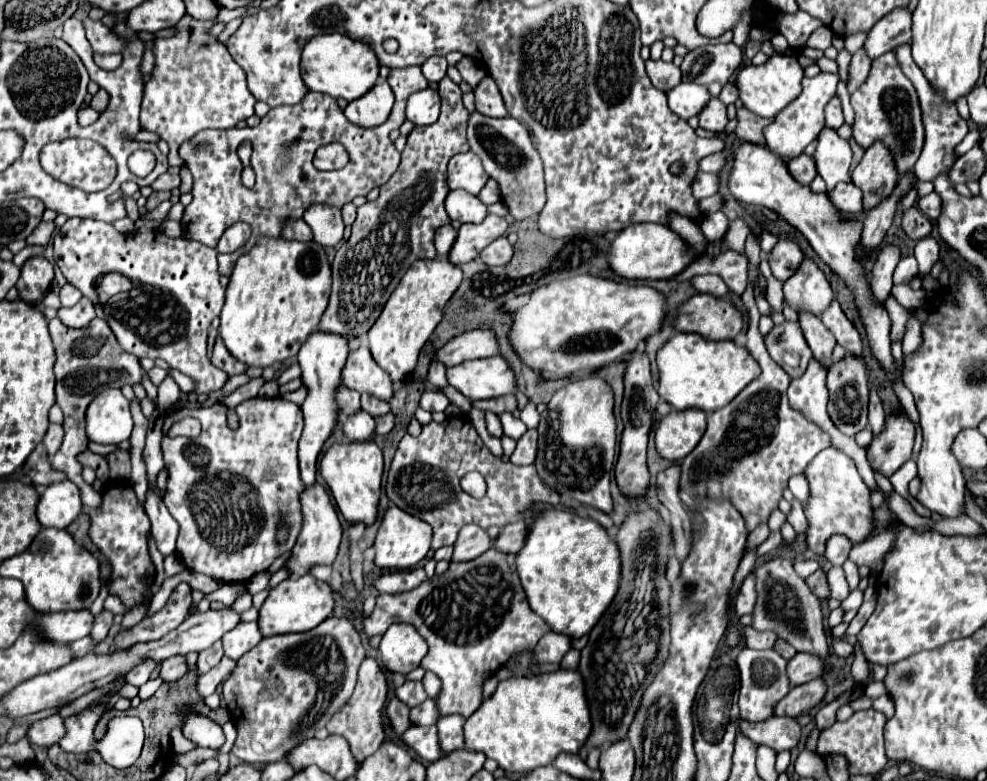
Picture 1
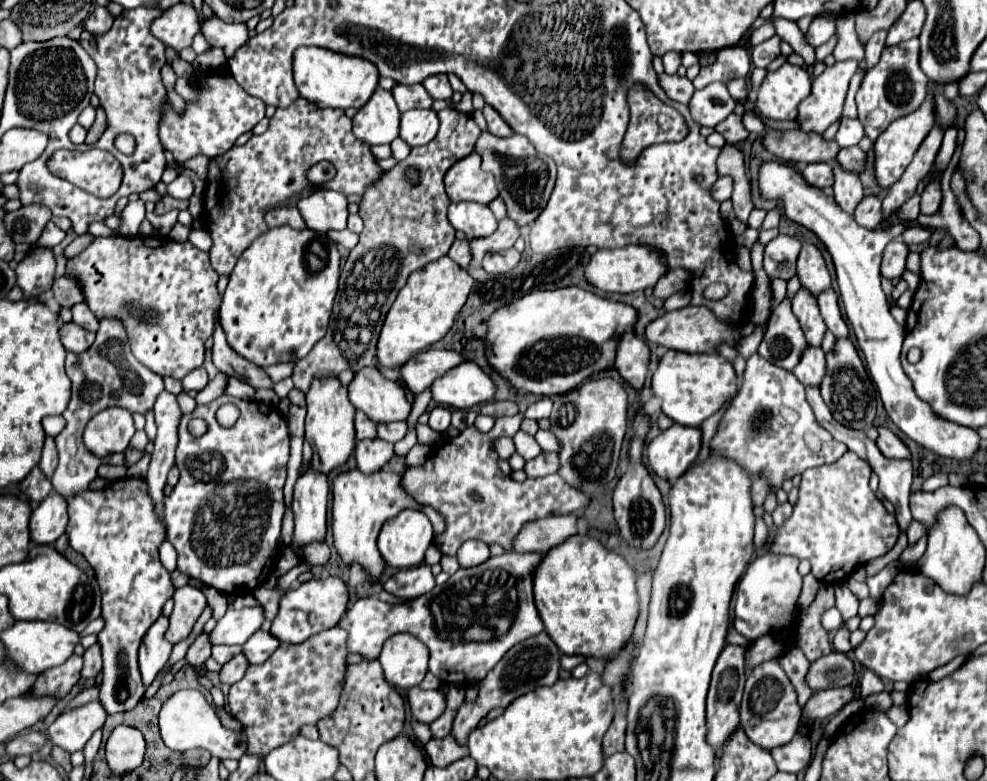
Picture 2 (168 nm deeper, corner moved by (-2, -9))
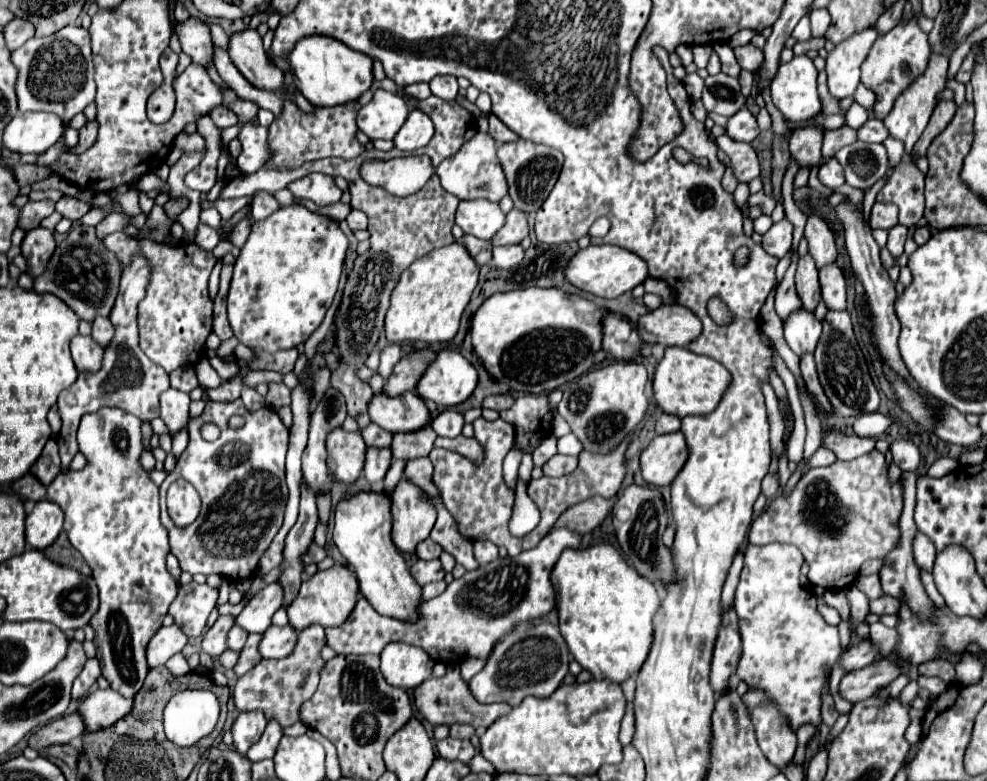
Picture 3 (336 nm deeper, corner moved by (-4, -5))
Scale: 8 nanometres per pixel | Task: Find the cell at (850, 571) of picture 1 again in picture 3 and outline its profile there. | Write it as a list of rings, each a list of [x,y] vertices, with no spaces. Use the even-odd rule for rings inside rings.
[[[873,573],[873,575],[859,575],[857,581],[855,581],[855,587],[861,589],[865,595],[869,595],[869,599],[879,599],[883,597],[883,589],[879,585],[879,573]]]

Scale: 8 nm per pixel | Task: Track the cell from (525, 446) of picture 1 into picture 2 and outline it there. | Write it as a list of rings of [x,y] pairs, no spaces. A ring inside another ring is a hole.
[[[543,451],[533,461],[527,461],[523,467],[527,477],[545,477],[545,475],[555,473],[557,469],[559,469],[557,453],[549,453],[549,451]]]

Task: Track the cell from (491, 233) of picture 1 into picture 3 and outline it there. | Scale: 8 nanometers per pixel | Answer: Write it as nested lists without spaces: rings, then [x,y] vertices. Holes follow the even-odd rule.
[[[511,209],[507,213],[507,223],[495,233],[491,239],[493,245],[509,245],[509,243],[521,243],[529,235],[527,215],[519,209]]]

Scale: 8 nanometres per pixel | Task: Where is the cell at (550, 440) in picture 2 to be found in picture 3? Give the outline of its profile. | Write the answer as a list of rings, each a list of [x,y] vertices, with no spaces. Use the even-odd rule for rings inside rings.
[[[571,433],[571,435],[565,435],[559,439],[559,453],[569,453],[569,455],[579,455],[583,451],[583,445],[577,441],[577,437]]]

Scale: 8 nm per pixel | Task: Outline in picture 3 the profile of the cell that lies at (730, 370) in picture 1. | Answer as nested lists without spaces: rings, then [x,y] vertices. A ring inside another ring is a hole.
[[[667,347],[653,377],[653,391],[657,405],[665,413],[683,419],[687,415],[711,413],[719,405],[729,383],[731,383],[729,371],[723,365],[719,365],[715,359],[691,353],[689,349],[683,347]]]

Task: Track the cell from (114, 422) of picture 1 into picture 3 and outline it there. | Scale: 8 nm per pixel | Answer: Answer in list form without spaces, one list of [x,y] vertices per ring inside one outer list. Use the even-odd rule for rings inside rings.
[[[115,407],[99,409],[81,419],[77,441],[87,465],[81,471],[61,471],[47,487],[47,501],[53,501],[63,509],[63,529],[71,545],[85,557],[99,587],[99,609],[89,625],[95,631],[93,643],[97,647],[101,675],[109,681],[111,689],[123,697],[135,697],[149,671],[145,659],[147,643],[155,631],[161,629],[163,617],[167,615],[167,609],[177,593],[177,581],[165,567],[165,559],[169,555],[169,537],[167,529],[159,521],[159,487],[139,463],[143,443],[141,421],[137,417],[131,417],[129,413],[123,413]]]

